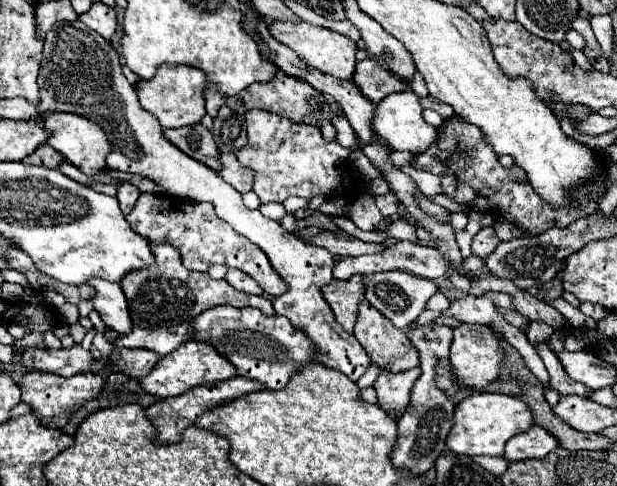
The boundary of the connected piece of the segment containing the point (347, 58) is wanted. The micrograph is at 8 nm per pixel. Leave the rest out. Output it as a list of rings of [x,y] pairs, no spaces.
[[[272,21],[268,25],[270,35],[274,39],[278,39],[280,43],[284,43],[286,47],[294,49],[306,63],[310,63],[312,67],[330,73],[332,77],[340,77],[340,79],[352,79],[354,73],[354,65],[356,65],[356,43],[346,37],[340,35],[332,29],[326,27],[318,27],[312,25],[308,21],[296,21],[296,23],[282,23],[282,21]]]

